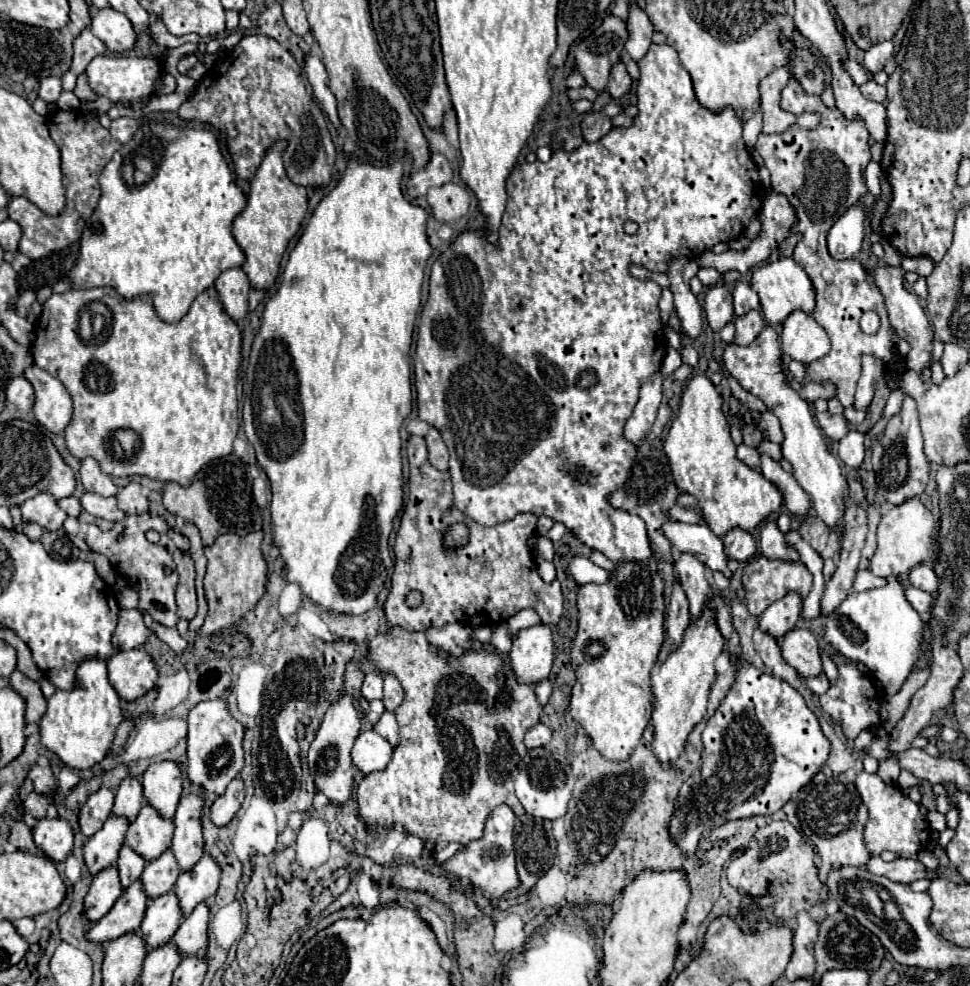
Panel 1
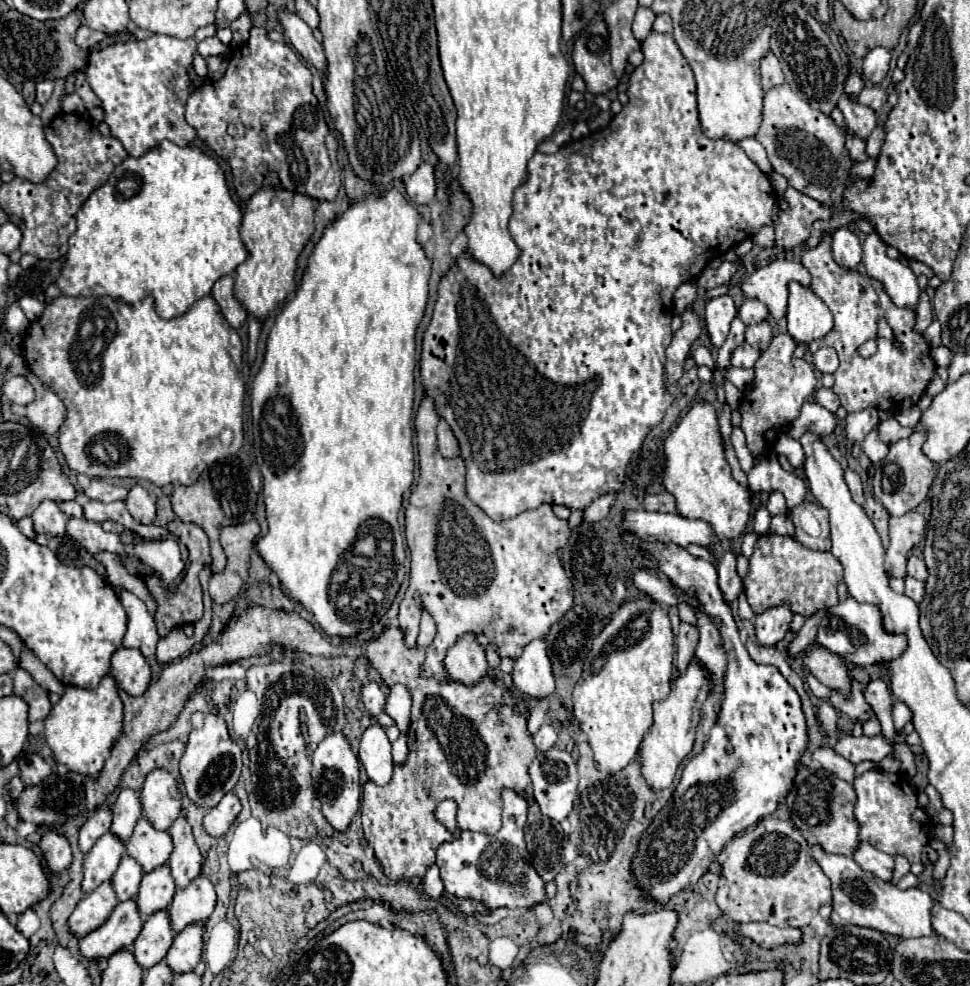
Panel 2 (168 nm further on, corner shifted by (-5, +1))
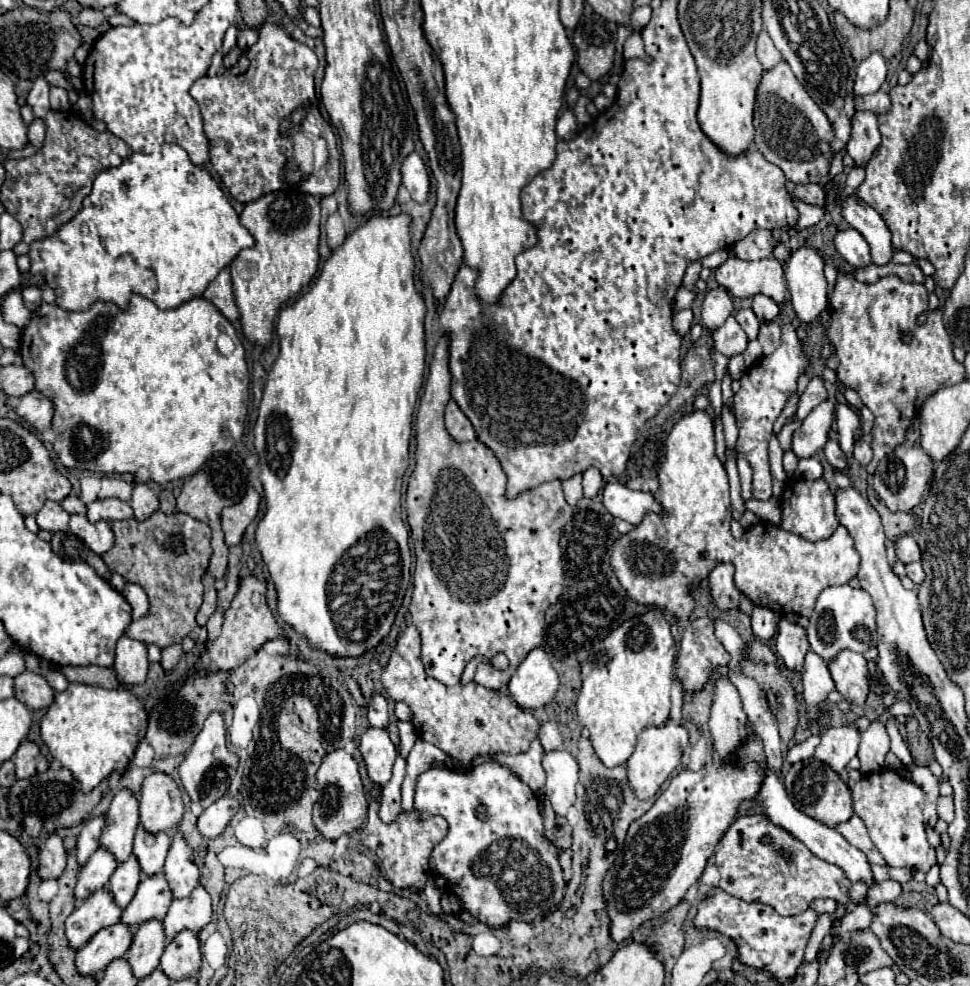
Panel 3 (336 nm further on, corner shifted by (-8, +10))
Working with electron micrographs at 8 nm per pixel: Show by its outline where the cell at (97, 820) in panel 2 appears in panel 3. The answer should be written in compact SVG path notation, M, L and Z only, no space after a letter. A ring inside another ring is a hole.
M99 815L99 817L89 819L89 821L83 825L83 829L81 829L79 837L77 837L77 861L79 861L81 865L83 865L83 863L91 857L91 853L101 845L101 843L99 843L99 837L101 837L103 823L105 823L105 817Z

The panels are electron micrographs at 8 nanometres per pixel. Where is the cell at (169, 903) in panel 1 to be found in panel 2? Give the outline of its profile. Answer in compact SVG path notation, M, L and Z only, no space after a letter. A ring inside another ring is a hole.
M156 912L152 914L144 926L140 936L136 938L132 952L136 962L148 970L152 966L156 966L158 962L162 962L166 958L168 948L172 946L174 940L174 932L170 928L170 920L166 912Z

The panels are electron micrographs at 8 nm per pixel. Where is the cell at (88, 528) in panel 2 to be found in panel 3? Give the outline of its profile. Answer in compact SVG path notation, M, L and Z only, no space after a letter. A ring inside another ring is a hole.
M71 515L69 529L79 539L83 539L89 545L89 549L97 555L103 555L105 551L109 551L113 547L113 531L107 521L91 523L85 515Z

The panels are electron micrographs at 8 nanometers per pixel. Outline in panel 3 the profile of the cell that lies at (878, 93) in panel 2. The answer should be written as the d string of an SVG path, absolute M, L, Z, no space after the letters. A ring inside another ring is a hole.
M877 91L871 95L857 95L855 97L855 109L859 111L871 111L871 113L885 113L891 107L889 95L885 91Z

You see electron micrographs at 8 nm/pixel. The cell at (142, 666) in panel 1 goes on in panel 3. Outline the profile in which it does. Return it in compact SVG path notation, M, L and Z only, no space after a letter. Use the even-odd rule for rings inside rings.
M123 635L117 641L117 655L113 665L119 683L123 685L141 685L147 679L149 661L147 661L147 645Z

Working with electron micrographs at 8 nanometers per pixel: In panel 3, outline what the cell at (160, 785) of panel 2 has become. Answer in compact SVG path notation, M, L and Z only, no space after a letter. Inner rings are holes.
M151 773L141 787L141 827L149 833L169 831L183 817L183 799L177 783L167 773Z

